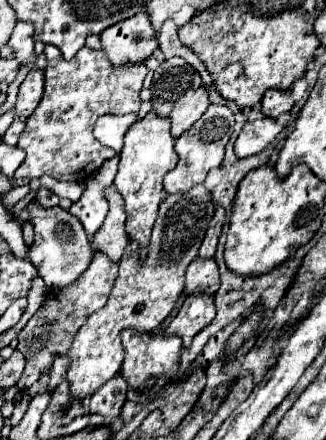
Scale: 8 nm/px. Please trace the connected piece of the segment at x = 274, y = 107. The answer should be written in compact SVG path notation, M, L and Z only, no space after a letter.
M269 89L263 97L263 113L277 119L281 113L291 111L295 105L293 97L291 97L291 89L285 91L277 91L277 89Z

